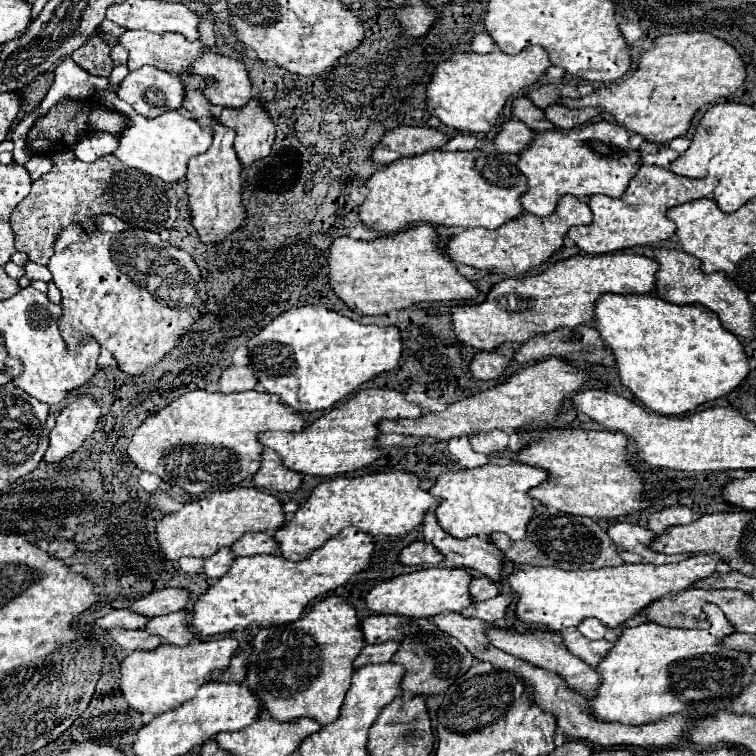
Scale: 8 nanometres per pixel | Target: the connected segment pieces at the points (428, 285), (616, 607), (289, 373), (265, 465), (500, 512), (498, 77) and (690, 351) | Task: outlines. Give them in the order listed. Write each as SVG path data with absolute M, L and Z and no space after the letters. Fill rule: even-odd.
M418 224L376 240L352 240L348 236L332 240L328 248L328 280L334 294L356 314L384 314L410 308L414 302L464 302L476 296L476 288L456 272L450 258L438 250L436 232L430 224Z
M692 554L680 562L670 564L622 564L600 570L560 570L526 566L508 574L512 594L516 596L516 618L524 624L542 624L548 630L560 632L570 626L578 626L584 618L598 618L602 624L616 628L628 618L634 618L652 600L668 594L682 592L692 582L710 576L716 570L716 556Z
M310 304L282 312L266 328L254 334L246 346L250 354L250 368L258 378L258 388L268 394L278 394L280 402L292 406L296 412L330 410L336 402L354 392L362 382L380 372L392 370L398 364L402 352L400 330L396 326L364 326L324 306Z
M264 448L260 458L260 468L252 476L252 482L256 488L270 492L294 492L296 488L300 488L302 476L294 470L284 468L280 456L274 450Z
M492 462L492 464L480 466L480 468L472 468L472 470L446 472L442 476L438 476L436 484L428 492L442 500L436 508L436 518L438 518L438 524L444 528L444 532L448 532L450 536L470 538L470 536L490 536L492 532L502 532L510 540L522 540L526 526L532 518L532 512L534 512L534 500L528 496L528 490L544 480L546 480L546 470L542 470L542 468L516 464L516 462L510 462L510 464Z
M528 46L518 54L488 52L488 54L452 54L434 66L432 80L426 88L426 110L440 118L444 126L460 132L488 132L496 126L506 100L516 92L532 86L550 66L542 46Z
M604 294L600 296L600 300L596 300L594 304L594 318L592 318L592 328L598 330L602 342L612 350L614 354L614 360L616 360L616 370L618 370L618 376L620 376L620 382L646 406L650 408L652 412L658 412L658 414L666 414L666 416L674 416L674 414L682 414L682 412L690 412L694 410L698 404L702 402L708 402L708 400L716 400L728 392L732 392L748 374L748 358L742 350L742 344L736 336L732 336L732 332L728 332L718 316L712 312L712 310L706 310L704 306L698 306L698 304L686 304L686 306L680 306L680 304L670 304L670 302L664 302L660 300L658 296L654 294Z

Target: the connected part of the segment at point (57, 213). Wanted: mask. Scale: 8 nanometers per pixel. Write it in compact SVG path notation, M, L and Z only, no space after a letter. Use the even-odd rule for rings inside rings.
M64 150L52 154L50 160L54 164L52 170L32 182L30 194L14 208L10 216L16 250L26 252L32 262L46 266L60 228L80 222L92 214L114 214L132 226L154 232L172 228L178 218L178 198L174 188L136 168L128 168L114 154L106 154L92 164L86 164L80 162L72 150Z

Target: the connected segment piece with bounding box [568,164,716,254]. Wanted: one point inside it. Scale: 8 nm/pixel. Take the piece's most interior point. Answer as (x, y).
(638, 218)

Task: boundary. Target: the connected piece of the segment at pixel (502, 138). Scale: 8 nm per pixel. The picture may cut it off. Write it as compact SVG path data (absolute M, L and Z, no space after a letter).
M506 120L500 126L500 132L492 138L492 144L496 146L498 152L508 152L508 154L518 154L522 152L528 142L532 140L534 132L520 120Z

